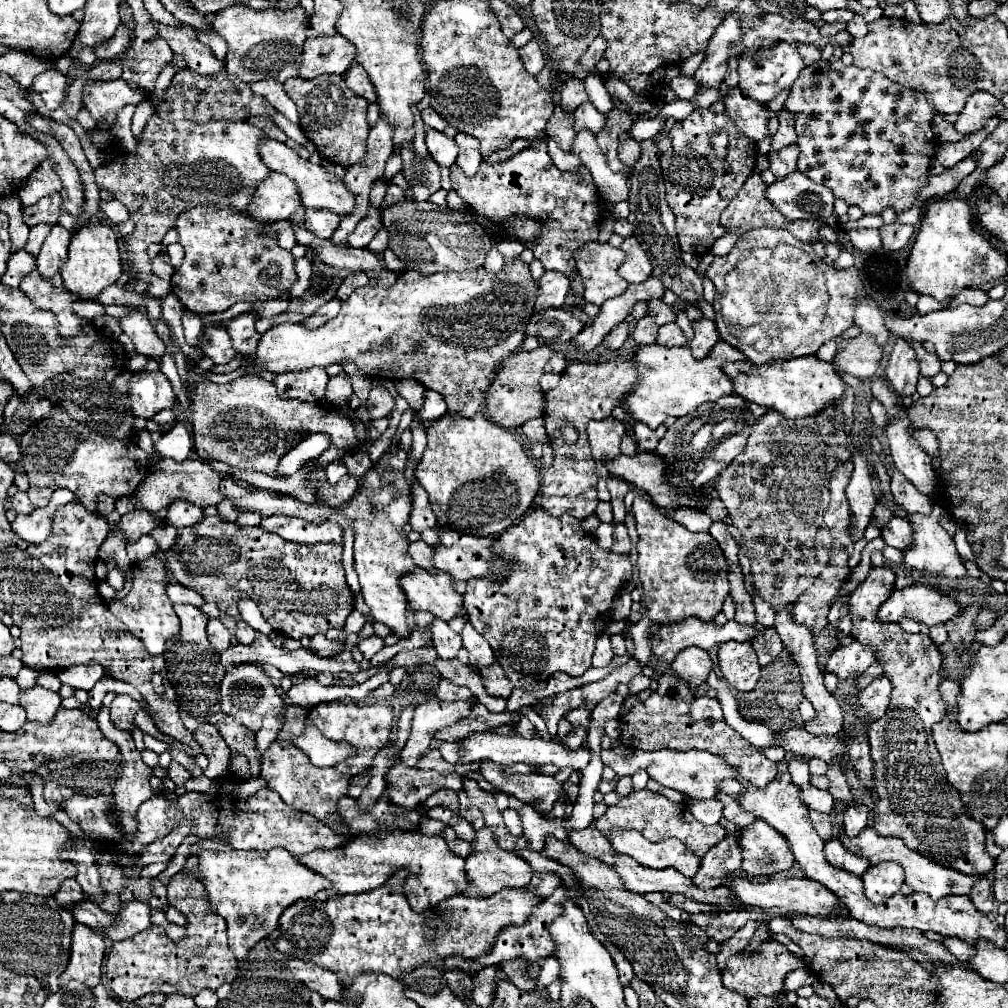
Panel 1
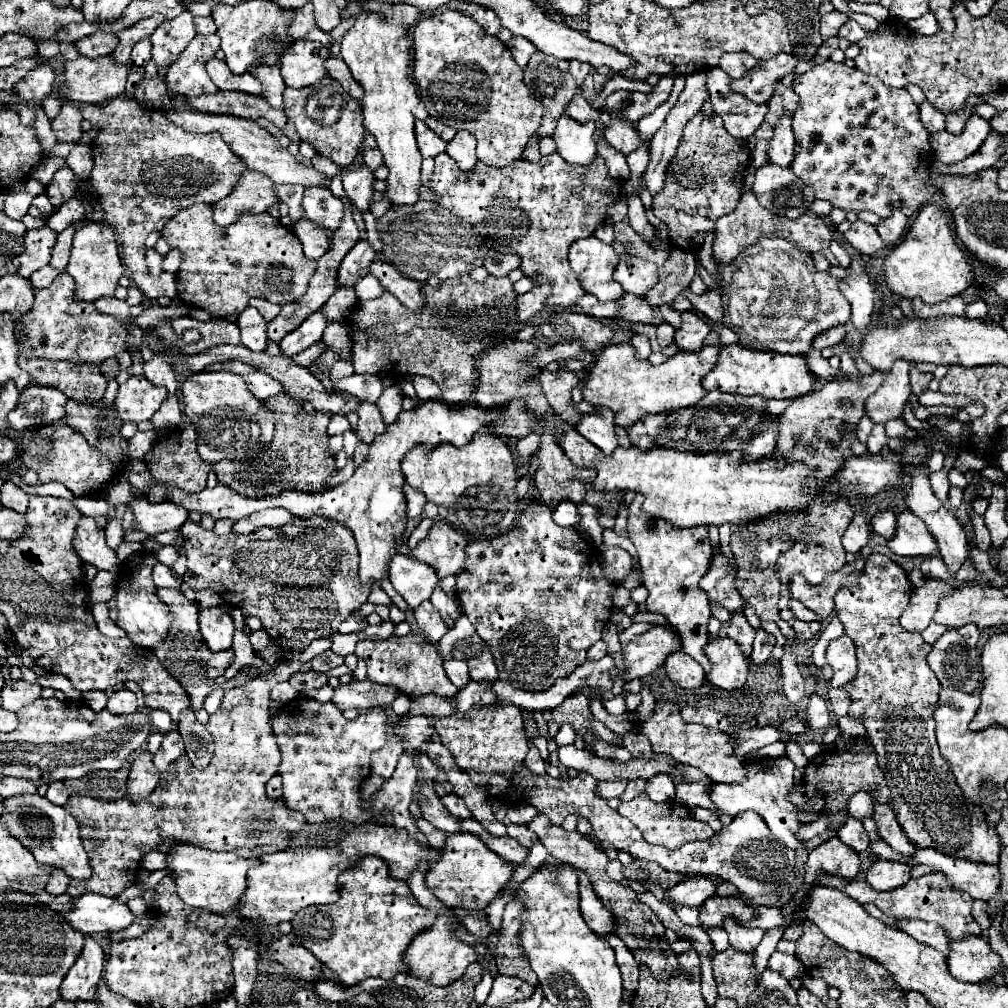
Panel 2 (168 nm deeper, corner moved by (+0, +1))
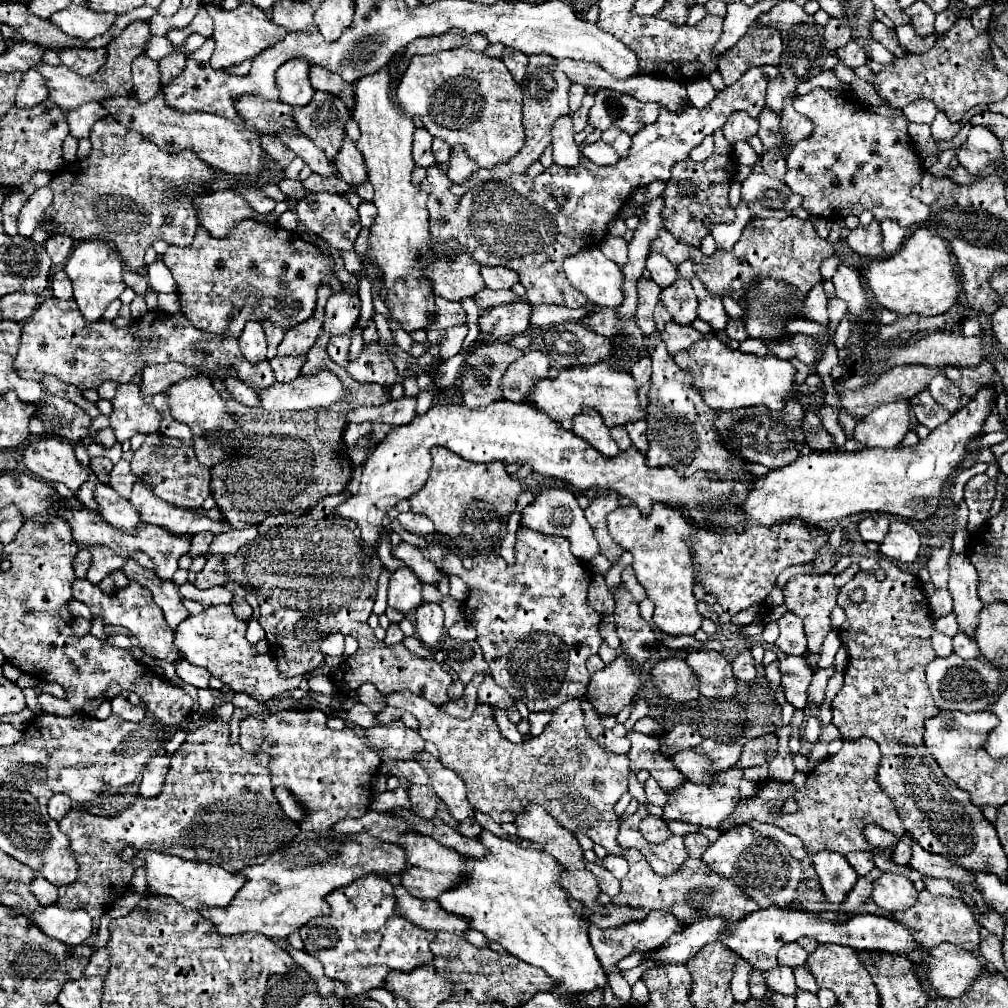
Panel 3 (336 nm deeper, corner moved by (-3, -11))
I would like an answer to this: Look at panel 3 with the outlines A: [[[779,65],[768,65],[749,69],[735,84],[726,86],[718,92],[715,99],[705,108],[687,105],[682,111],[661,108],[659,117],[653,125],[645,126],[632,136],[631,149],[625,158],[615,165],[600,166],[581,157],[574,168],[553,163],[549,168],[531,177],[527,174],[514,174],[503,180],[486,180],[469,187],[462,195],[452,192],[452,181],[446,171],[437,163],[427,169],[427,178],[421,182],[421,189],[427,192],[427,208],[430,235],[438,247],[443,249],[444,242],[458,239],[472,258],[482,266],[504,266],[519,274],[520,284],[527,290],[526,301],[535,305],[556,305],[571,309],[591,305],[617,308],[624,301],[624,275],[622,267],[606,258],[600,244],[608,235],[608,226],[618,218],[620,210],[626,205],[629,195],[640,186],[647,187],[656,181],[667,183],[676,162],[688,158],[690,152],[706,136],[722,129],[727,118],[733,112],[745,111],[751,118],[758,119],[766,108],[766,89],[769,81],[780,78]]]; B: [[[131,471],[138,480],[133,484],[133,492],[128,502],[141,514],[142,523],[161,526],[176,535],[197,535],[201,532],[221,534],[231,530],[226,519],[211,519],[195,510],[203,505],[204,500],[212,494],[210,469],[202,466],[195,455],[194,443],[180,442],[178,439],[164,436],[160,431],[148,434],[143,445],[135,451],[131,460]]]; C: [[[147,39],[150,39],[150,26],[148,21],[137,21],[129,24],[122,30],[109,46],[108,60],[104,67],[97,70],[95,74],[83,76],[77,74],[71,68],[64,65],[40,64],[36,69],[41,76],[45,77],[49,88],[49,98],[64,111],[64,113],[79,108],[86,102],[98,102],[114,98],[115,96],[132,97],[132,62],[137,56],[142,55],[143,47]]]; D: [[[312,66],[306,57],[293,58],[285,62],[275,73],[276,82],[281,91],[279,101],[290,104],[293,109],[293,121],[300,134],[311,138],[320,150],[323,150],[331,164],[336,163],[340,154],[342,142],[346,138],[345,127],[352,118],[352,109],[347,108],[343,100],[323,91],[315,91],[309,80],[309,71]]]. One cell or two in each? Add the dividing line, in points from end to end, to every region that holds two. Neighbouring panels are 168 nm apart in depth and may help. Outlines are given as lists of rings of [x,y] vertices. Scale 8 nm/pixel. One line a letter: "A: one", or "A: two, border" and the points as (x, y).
A: two, border (599, 247), (584, 247), (562, 262), (565, 277), (590, 304)
B: two, border (138, 480), (145, 481), (158, 497), (167, 502), (194, 510)
C: one
D: two, border (315, 91), (313, 97), (307, 103), (292, 107)

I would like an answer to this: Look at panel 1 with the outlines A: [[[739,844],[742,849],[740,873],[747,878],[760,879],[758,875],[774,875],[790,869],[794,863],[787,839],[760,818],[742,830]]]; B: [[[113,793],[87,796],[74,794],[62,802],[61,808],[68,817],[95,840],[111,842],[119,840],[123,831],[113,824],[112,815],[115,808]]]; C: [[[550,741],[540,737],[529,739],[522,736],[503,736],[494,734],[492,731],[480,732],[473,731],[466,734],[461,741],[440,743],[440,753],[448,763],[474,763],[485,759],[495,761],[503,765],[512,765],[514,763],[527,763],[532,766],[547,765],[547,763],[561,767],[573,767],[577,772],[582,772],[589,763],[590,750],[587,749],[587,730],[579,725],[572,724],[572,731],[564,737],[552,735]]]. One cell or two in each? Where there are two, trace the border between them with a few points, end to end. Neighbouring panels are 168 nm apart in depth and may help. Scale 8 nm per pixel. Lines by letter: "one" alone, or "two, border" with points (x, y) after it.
A: one
B: one
C: two, border (550, 740), (559, 742), (570, 750), (575, 750), (579, 746), (585, 745)

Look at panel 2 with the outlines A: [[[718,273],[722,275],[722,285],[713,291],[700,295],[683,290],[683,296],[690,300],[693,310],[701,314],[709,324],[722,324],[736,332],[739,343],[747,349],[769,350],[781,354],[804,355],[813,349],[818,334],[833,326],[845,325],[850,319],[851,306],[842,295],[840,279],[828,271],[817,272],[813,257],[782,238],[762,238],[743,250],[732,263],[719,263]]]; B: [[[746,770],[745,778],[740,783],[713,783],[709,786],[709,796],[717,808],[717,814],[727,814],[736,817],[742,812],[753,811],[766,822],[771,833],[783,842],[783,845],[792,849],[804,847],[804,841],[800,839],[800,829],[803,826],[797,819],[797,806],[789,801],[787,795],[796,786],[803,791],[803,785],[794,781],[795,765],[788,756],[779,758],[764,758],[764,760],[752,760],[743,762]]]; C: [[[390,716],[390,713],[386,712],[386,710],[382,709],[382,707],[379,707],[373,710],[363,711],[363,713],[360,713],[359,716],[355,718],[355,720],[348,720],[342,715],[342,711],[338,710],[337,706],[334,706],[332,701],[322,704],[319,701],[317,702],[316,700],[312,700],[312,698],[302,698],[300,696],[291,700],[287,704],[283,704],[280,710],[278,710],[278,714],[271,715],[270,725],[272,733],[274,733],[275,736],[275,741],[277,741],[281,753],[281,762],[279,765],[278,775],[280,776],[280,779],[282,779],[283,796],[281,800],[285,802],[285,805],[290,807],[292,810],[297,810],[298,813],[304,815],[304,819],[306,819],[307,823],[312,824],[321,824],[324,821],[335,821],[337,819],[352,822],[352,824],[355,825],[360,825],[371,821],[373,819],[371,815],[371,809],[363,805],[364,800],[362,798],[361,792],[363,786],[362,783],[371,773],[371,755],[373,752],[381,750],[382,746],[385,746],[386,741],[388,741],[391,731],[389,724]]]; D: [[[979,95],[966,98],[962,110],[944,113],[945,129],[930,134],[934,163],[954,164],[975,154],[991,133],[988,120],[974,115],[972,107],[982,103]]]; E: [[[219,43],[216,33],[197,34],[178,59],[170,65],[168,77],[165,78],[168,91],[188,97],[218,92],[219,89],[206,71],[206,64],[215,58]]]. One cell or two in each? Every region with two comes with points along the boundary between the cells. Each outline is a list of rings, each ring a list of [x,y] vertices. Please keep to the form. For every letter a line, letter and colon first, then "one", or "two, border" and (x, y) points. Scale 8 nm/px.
A: two, border (718, 288), (722, 306), (724, 324)
B: one
C: one
D: two, border (973, 115), (965, 122), (959, 133), (952, 133), (944, 129)
E: one

